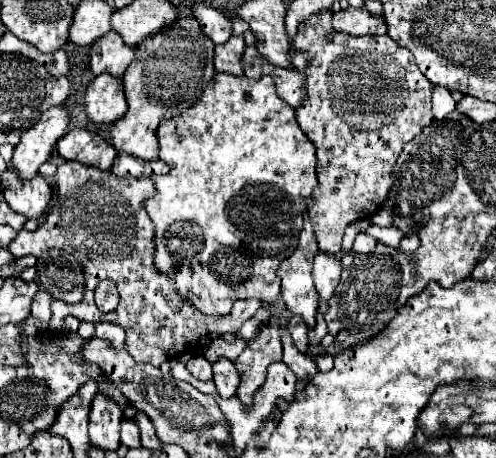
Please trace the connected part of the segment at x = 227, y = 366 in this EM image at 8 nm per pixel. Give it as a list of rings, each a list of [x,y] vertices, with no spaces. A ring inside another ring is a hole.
[[[218,358],[212,364],[214,370],[214,384],[218,388],[218,394],[222,398],[232,398],[236,394],[236,388],[240,386],[240,376],[236,372],[234,362],[230,362],[228,358]]]

